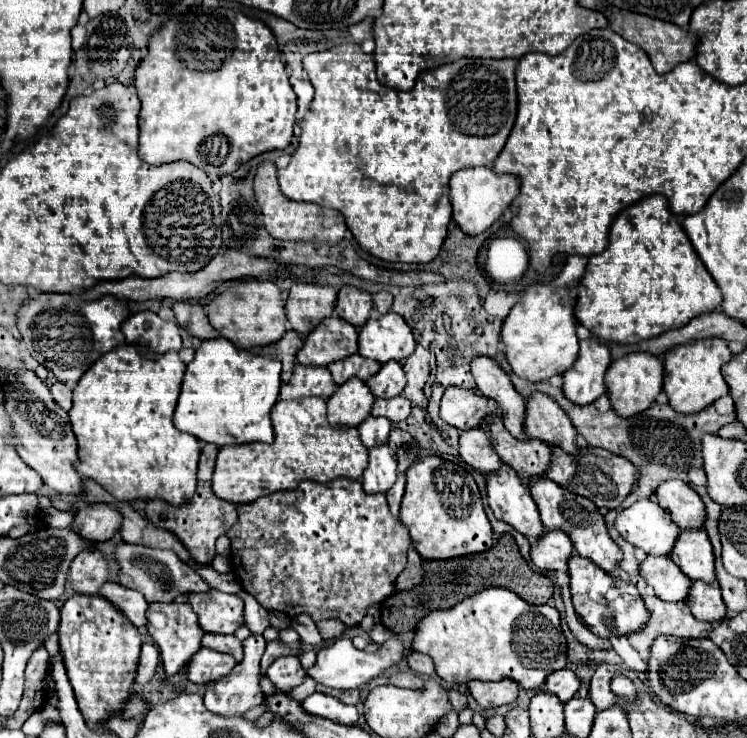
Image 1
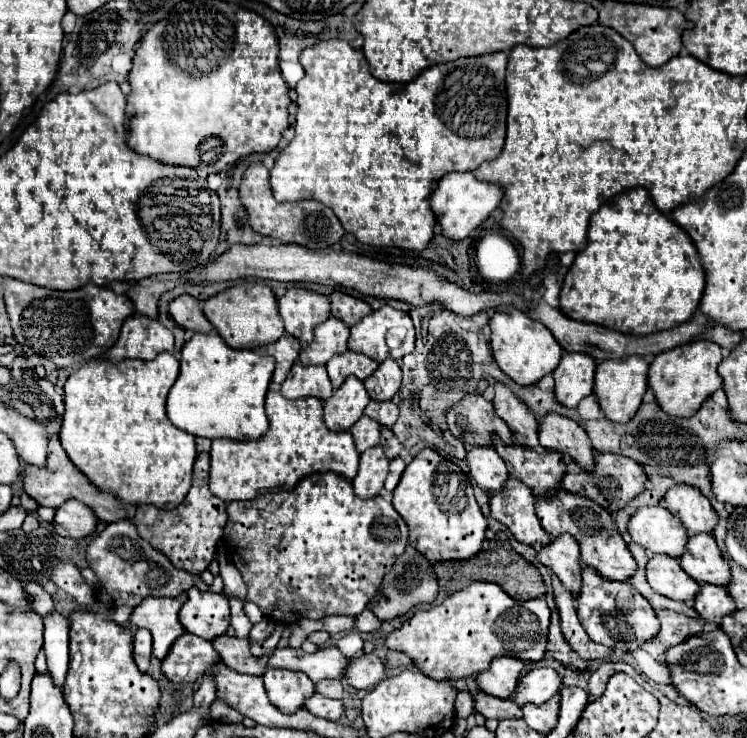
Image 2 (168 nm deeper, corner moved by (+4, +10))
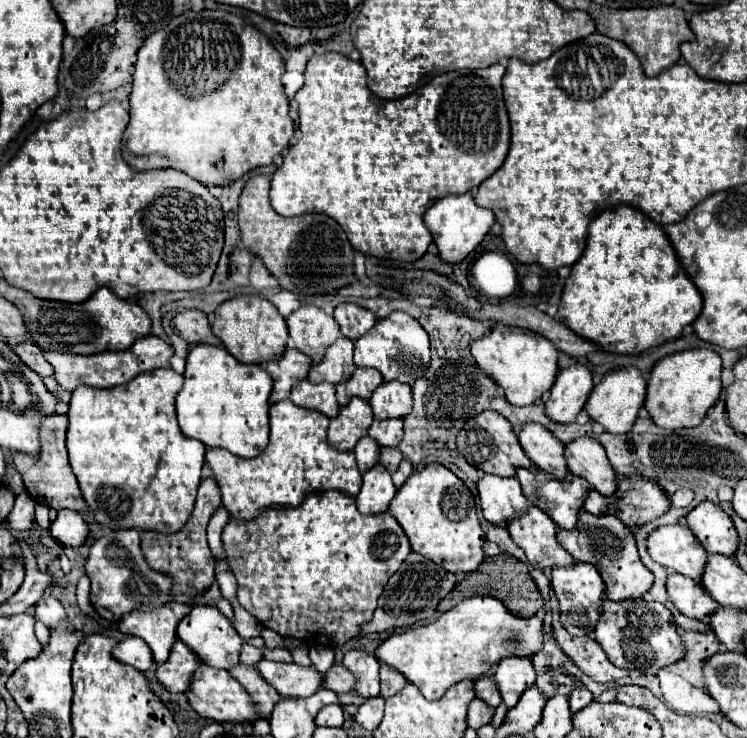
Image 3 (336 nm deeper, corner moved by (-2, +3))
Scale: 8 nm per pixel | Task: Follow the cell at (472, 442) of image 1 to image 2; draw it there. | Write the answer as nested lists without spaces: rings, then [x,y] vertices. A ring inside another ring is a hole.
[[[492,446],[470,448],[466,452],[466,462],[468,462],[472,478],[486,492],[494,492],[502,488],[502,484],[508,480],[506,464]]]

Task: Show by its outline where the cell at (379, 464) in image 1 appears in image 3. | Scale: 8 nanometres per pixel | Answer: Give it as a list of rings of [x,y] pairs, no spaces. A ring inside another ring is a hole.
[[[376,465],[364,475],[362,489],[356,497],[356,507],[364,515],[384,513],[388,511],[388,505],[394,495],[396,487],[392,483],[392,477],[388,475],[388,471],[384,471],[384,467]]]

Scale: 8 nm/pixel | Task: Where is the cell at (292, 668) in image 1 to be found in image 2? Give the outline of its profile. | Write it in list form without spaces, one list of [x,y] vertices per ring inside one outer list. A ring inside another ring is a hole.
[[[268,666],[262,680],[270,700],[274,700],[274,704],[278,704],[282,712],[294,712],[294,708],[304,706],[306,696],[316,692],[314,682],[306,678],[306,674],[286,668]]]

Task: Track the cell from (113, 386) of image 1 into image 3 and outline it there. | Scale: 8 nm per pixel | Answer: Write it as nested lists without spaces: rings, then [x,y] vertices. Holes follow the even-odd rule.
[[[156,369],[138,375],[126,385],[112,389],[78,387],[72,393],[68,411],[69,463],[78,479],[82,497],[94,521],[108,529],[144,529],[162,535],[178,533],[188,521],[204,465],[204,443],[186,437],[176,421],[174,399],[184,377],[172,369]]]

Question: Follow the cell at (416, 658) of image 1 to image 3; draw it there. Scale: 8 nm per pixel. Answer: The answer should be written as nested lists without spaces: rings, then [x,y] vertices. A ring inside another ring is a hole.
[[[380,665],[380,679],[382,679],[382,691],[380,691],[380,695],[384,699],[396,695],[406,685],[404,675],[400,675],[398,671],[392,671],[392,667],[388,667],[388,665]]]

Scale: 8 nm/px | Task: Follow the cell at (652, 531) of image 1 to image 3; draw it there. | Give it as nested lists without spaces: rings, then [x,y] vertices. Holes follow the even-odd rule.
[[[684,525],[658,527],[648,537],[648,553],[662,567],[674,569],[676,573],[686,575],[694,581],[704,575],[704,567],[708,561],[706,549]]]

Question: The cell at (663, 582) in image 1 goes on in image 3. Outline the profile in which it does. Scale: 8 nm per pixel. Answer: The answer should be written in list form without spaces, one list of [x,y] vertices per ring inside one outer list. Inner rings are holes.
[[[672,573],[668,577],[666,589],[668,589],[670,601],[686,617],[702,621],[704,617],[720,609],[720,605],[708,595],[708,591],[704,591],[704,587],[700,587],[694,579],[682,577],[680,573]]]

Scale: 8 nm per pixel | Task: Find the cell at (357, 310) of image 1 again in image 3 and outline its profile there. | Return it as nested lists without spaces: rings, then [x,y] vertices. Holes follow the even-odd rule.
[[[342,303],[334,311],[334,319],[340,325],[340,331],[348,339],[360,339],[376,323],[376,315],[370,309],[364,309],[354,303]]]

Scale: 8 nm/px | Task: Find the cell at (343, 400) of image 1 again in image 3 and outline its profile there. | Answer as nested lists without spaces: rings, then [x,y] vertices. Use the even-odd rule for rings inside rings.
[[[352,399],[348,407],[342,407],[336,419],[330,419],[328,443],[336,451],[352,451],[354,445],[366,435],[372,425],[372,409],[362,399]]]

